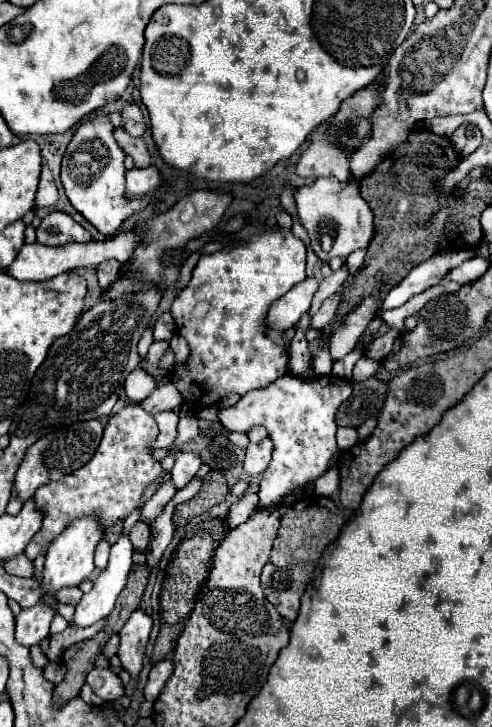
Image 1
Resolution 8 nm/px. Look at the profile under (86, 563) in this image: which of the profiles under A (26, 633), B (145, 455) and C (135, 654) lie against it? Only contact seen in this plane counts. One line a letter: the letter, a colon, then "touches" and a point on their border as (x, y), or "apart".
A: touches (52, 612)
B: touches (72, 523)
C: apart

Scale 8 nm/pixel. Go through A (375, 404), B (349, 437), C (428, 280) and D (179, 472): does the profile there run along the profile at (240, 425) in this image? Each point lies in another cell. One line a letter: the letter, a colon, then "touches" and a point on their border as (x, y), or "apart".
A: touches (343, 402)
B: touches (336, 439)
C: apart
D: apart

